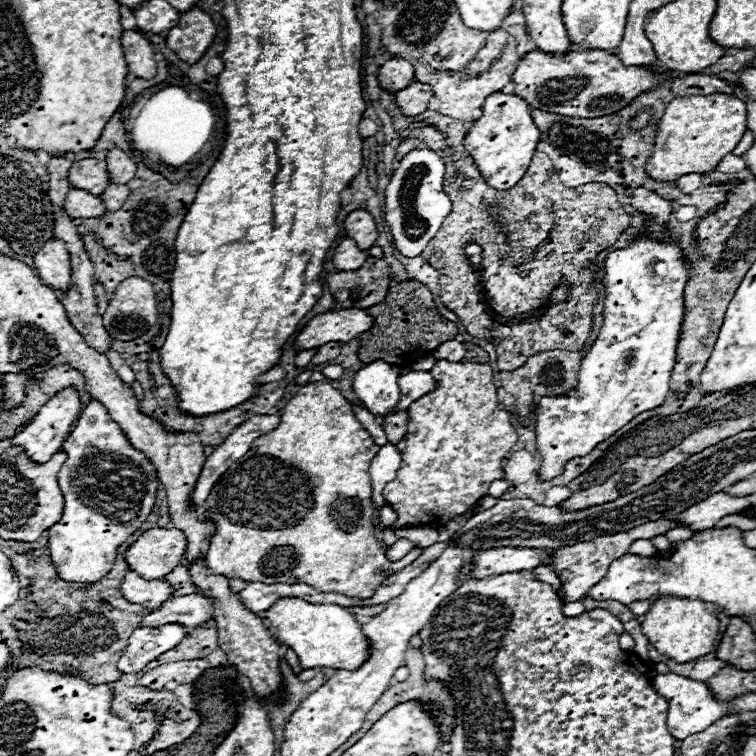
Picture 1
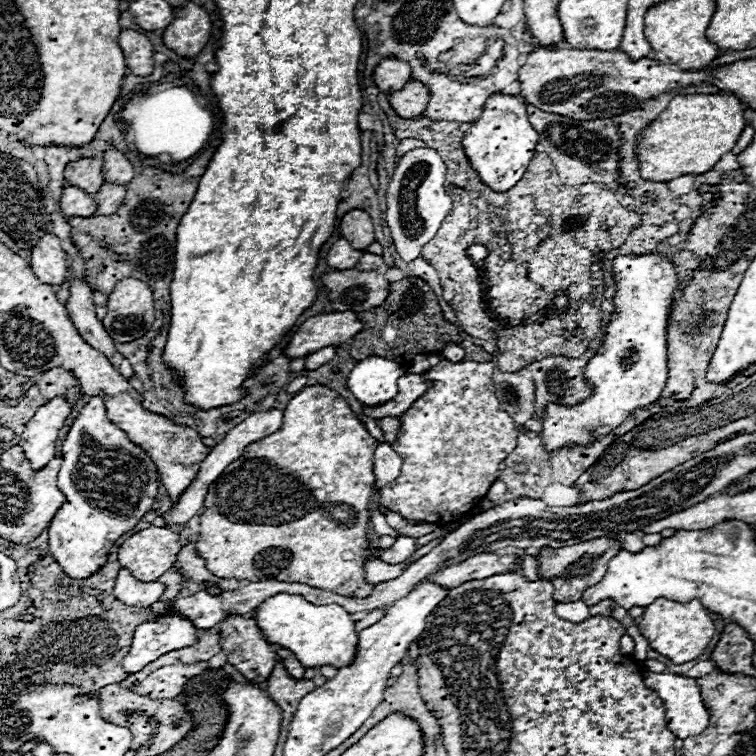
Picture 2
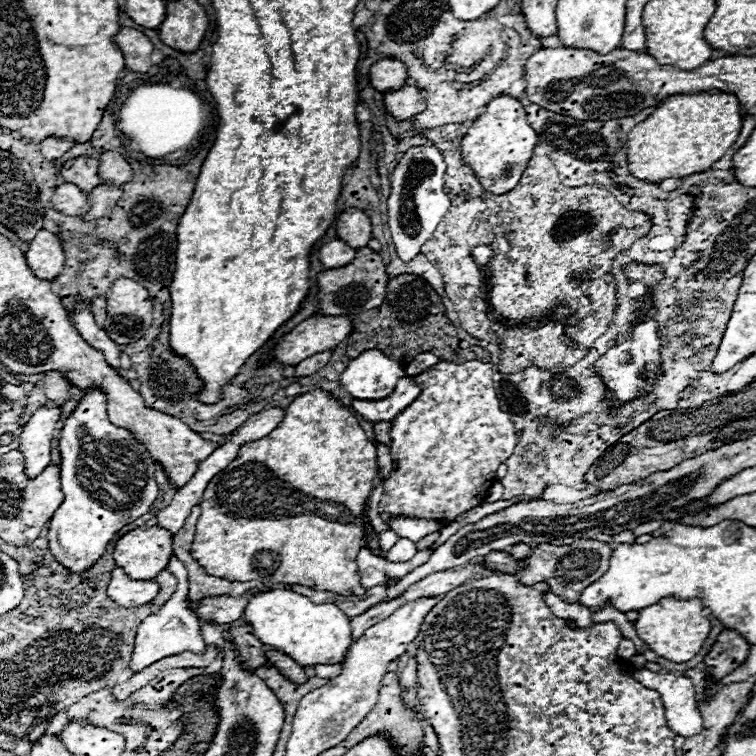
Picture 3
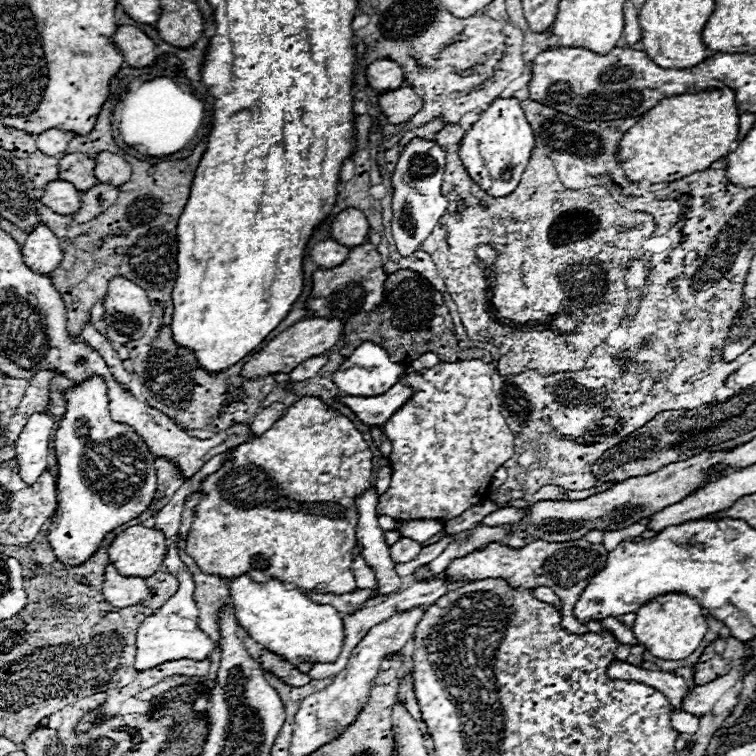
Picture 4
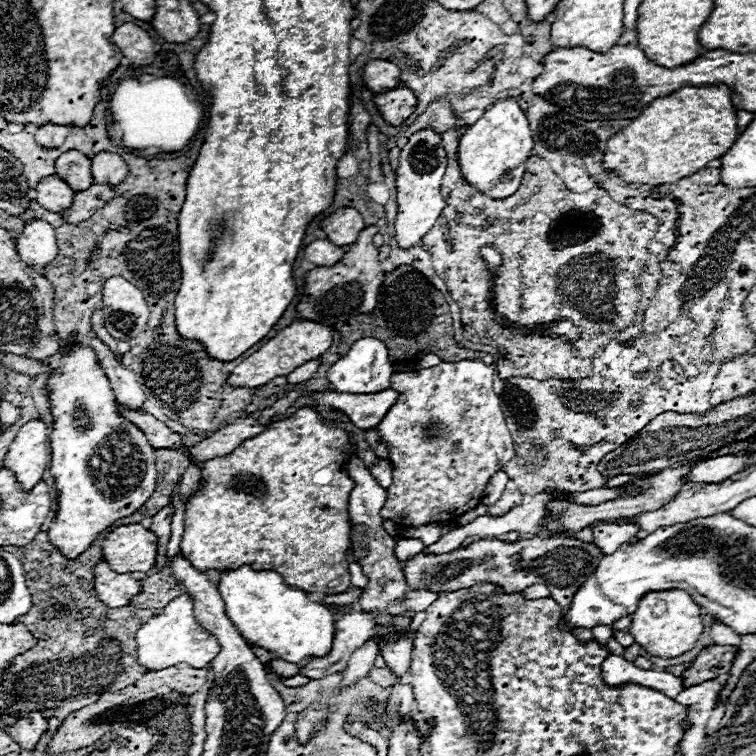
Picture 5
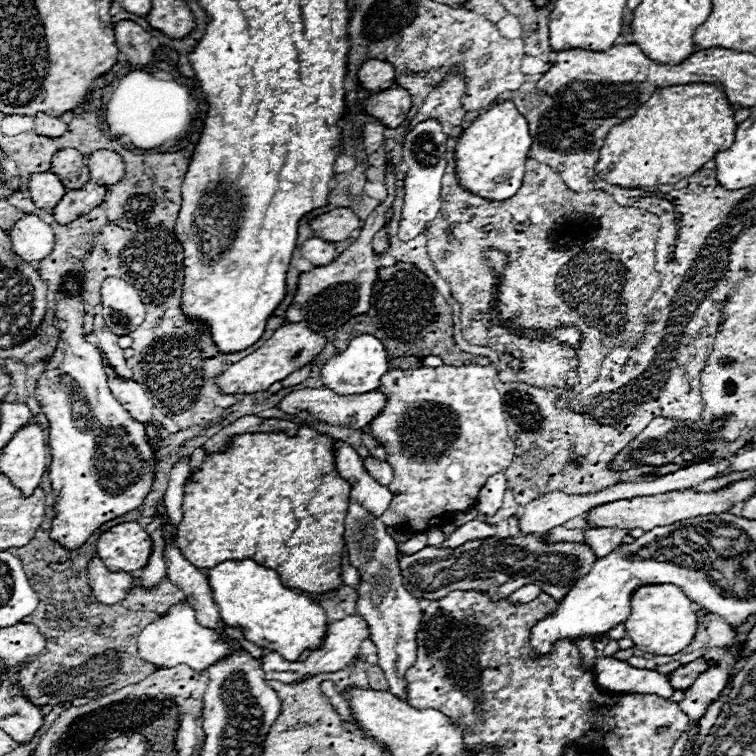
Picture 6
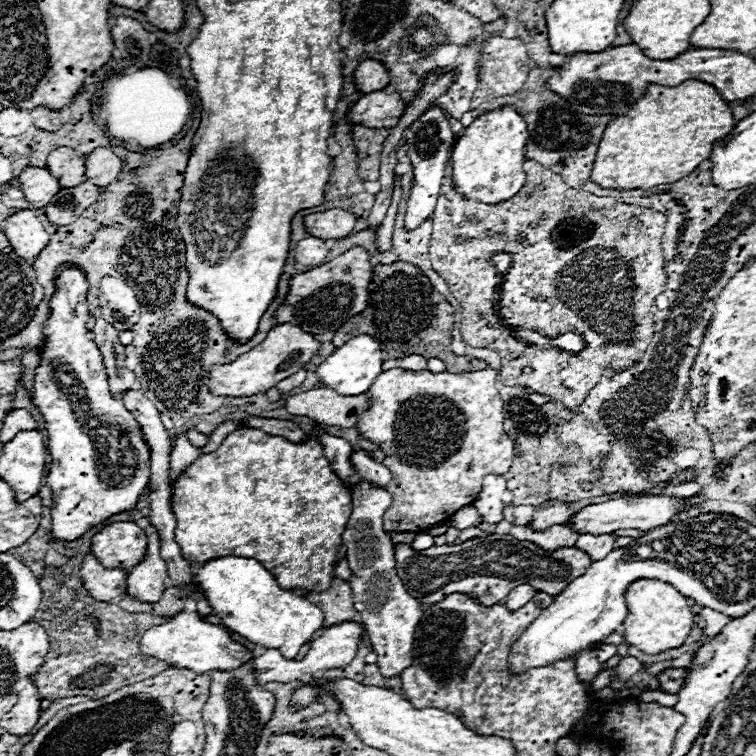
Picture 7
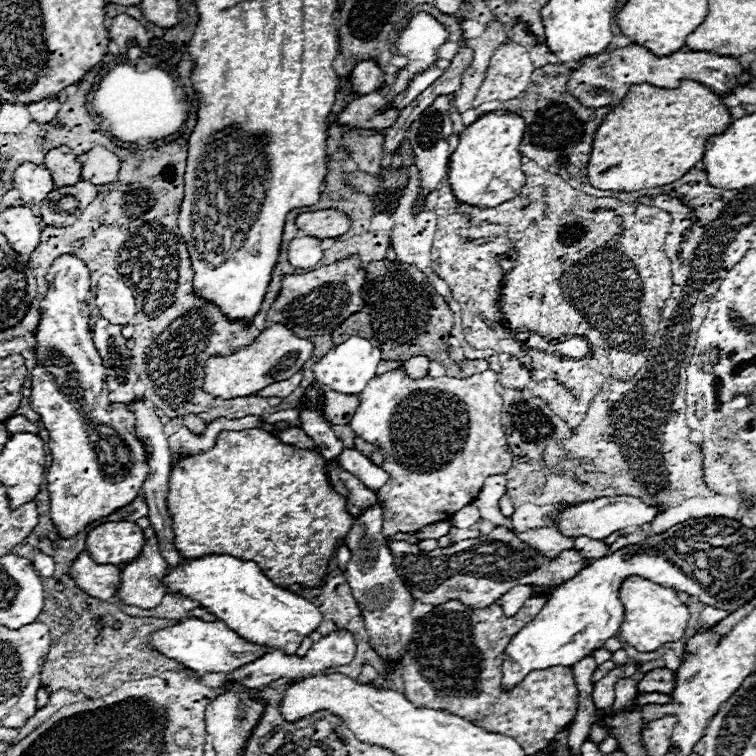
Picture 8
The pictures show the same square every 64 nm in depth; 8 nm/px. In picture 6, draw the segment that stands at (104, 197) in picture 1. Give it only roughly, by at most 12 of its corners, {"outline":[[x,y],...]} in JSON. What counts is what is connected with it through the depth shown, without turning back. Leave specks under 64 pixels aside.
{"outline":[[98,184],[66,190],[52,208],[58,224],[70,224],[104,200]]}

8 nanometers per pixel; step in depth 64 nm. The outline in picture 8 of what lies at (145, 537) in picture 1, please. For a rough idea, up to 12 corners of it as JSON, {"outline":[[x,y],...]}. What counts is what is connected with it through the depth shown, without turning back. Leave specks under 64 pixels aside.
{"outline":[[104,522],[86,536],[98,564],[134,560],[144,532],[134,522]]}

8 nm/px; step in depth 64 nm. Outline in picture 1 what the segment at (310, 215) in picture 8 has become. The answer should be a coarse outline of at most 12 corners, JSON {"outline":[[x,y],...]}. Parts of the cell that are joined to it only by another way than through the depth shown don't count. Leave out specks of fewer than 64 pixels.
{"outline":[[366,210],[344,220],[344,232],[360,250],[376,244],[378,230]]}

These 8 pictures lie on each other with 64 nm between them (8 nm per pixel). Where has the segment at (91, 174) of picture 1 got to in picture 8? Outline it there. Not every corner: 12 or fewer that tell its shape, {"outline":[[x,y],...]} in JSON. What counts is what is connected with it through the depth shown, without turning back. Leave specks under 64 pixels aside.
{"outline":[[68,146],[52,148],[44,166],[56,186],[76,184],[82,164]]}

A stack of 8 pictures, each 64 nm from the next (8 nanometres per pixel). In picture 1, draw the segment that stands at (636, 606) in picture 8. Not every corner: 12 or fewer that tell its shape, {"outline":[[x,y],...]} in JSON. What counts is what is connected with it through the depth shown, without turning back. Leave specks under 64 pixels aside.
{"outline":[[662,596],[644,614],[650,644],[678,664],[712,650],[702,600]]}

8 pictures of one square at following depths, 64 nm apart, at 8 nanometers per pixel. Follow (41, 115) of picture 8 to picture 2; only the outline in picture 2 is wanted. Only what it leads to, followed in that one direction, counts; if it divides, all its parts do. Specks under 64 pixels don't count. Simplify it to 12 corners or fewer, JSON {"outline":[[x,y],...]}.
{"outline":[[46,146],[50,190],[58,204],[68,146]]}

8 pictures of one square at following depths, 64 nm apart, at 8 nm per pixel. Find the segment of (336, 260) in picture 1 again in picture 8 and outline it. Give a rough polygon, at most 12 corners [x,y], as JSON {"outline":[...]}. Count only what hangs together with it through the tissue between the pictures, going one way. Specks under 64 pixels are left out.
{"outline":[[296,236],[286,244],[294,268],[314,268],[320,262],[320,240]]}

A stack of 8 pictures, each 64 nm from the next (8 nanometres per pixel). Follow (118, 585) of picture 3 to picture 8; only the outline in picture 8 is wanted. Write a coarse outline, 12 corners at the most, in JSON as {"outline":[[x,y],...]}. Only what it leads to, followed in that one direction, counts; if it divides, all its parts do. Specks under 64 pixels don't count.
{"outline":[[88,552],[72,562],[70,576],[98,600],[112,598],[120,568],[96,564]]}

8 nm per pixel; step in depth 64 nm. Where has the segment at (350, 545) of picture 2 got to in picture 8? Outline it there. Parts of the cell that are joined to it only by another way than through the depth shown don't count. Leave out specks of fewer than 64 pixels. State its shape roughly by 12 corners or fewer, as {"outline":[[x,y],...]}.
{"outline":[[222,430],[172,464],[180,556],[320,586],[352,528],[318,452]]}

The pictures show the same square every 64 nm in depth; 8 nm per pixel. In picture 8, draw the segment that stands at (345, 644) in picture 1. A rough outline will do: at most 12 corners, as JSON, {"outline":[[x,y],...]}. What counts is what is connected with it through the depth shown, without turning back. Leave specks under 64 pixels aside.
{"outline":[[228,554],[168,568],[244,640],[294,654],[322,622],[312,602]]}

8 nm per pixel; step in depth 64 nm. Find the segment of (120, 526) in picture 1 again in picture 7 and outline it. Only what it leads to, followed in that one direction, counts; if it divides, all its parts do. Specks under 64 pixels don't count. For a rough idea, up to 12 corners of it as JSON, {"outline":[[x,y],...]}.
{"outline":[[70,262],[32,404],[52,456],[52,534],[134,508],[150,448],[110,396]]}

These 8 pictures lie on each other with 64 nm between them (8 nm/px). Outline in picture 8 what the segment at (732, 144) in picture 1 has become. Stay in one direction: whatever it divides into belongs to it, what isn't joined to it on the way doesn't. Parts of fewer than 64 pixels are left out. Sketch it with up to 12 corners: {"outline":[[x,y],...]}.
{"outline":[[700,82],[638,84],[604,116],[588,182],[672,184],[734,118]]}

